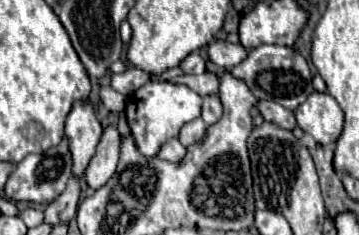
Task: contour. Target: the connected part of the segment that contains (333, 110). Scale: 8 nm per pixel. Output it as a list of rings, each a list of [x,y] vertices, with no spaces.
[[[313,92],[297,110],[297,126],[311,134],[317,144],[335,144],[343,130],[343,110],[331,94]]]

